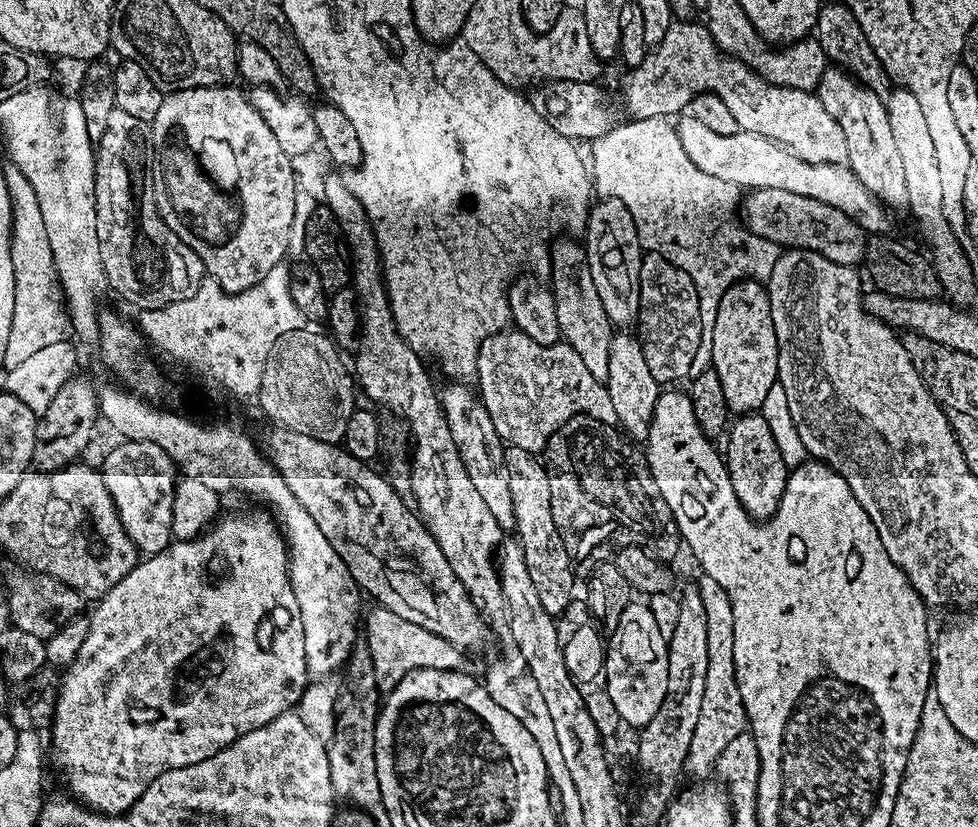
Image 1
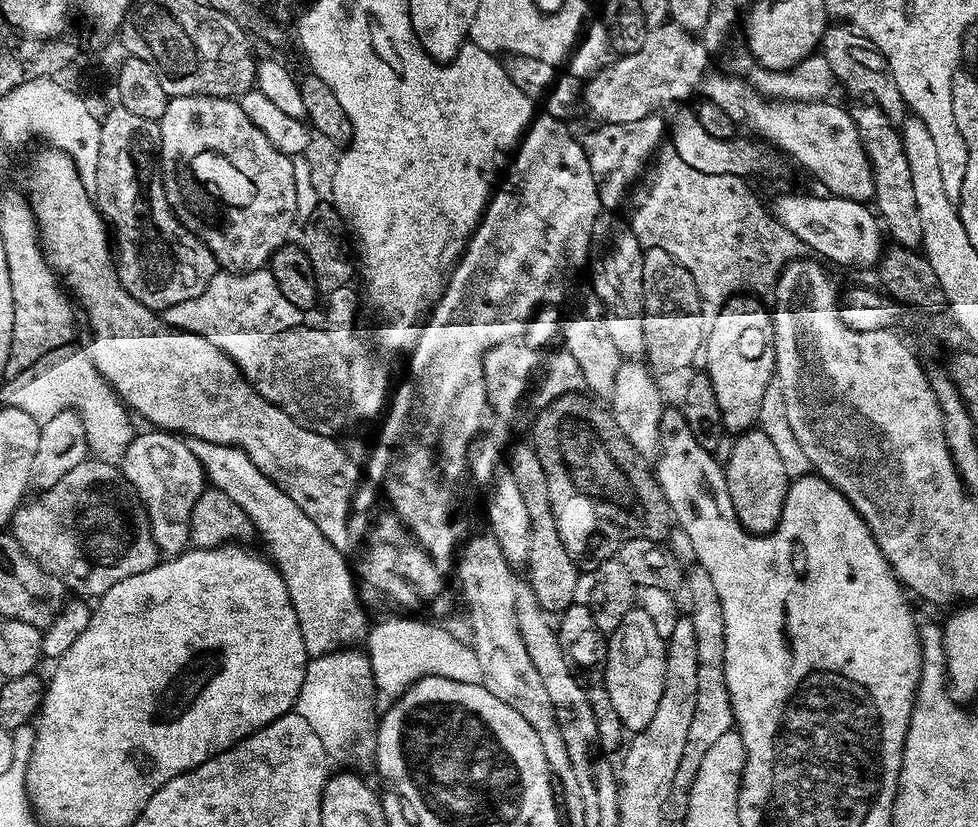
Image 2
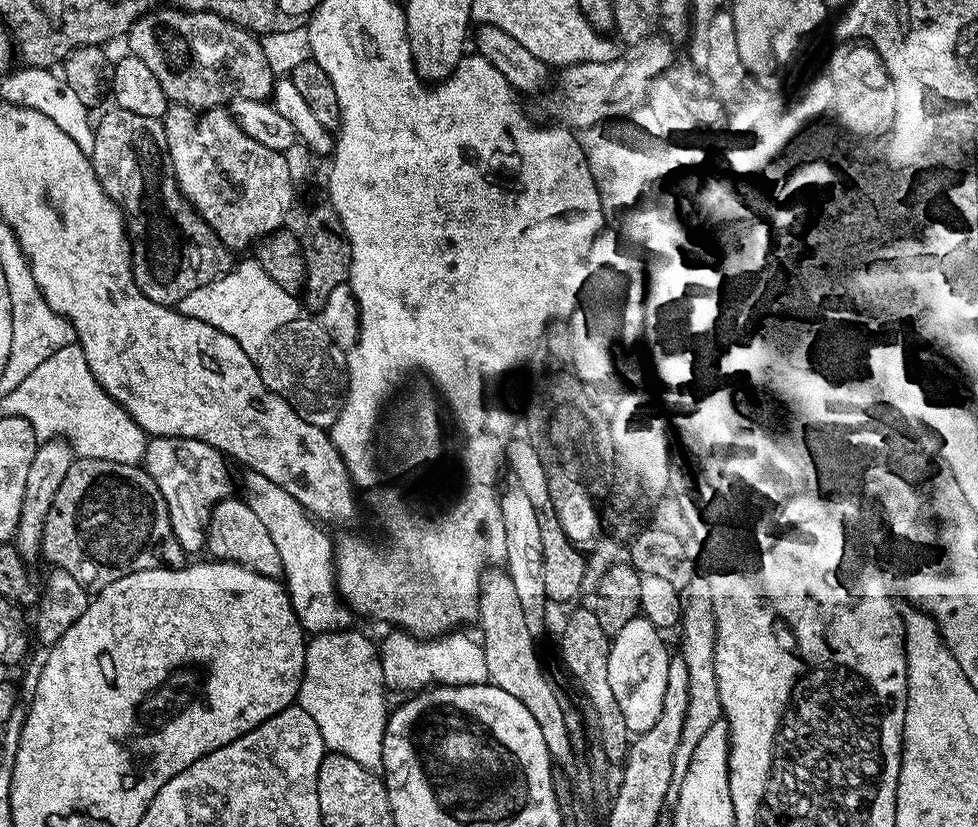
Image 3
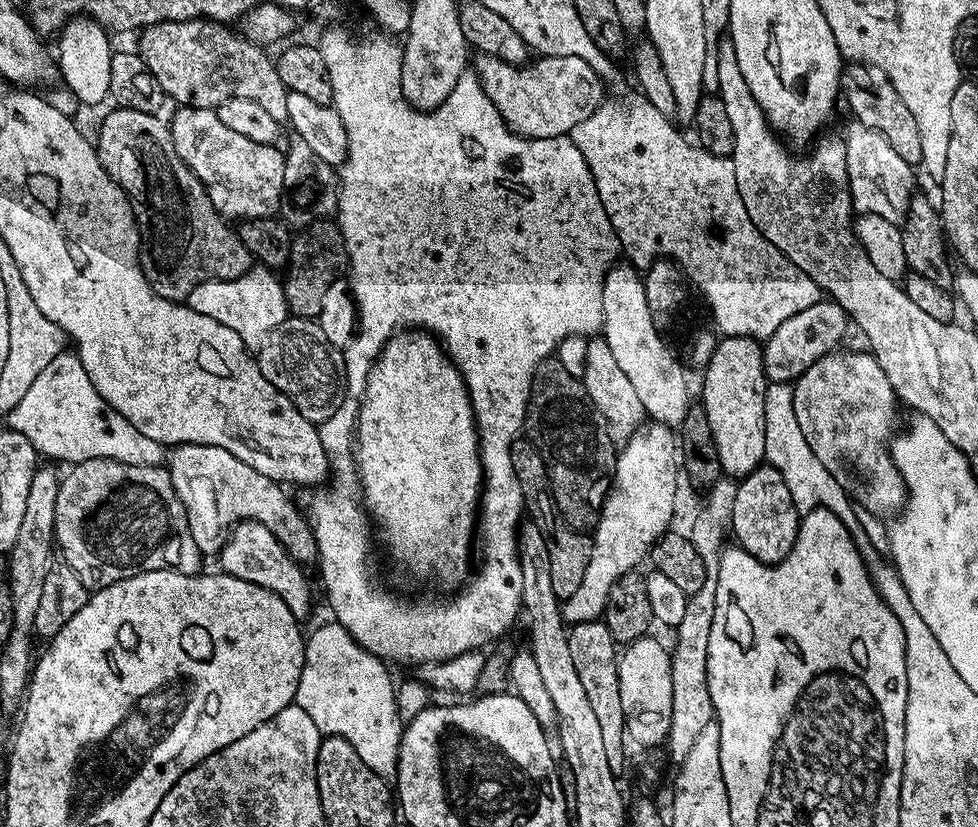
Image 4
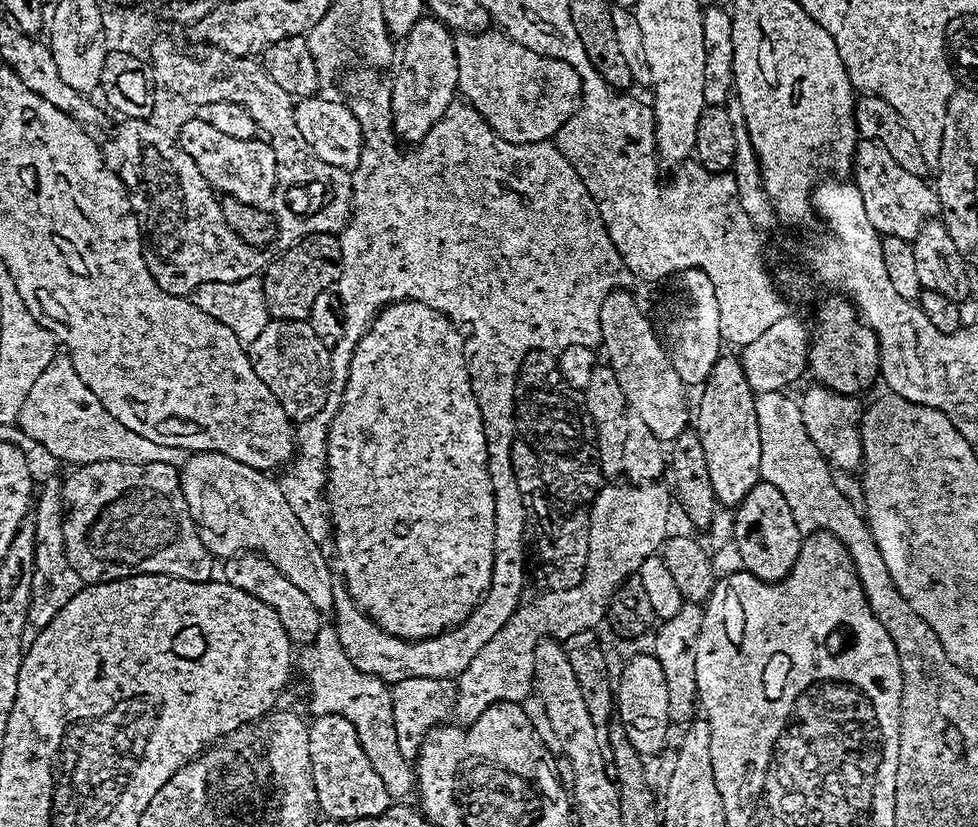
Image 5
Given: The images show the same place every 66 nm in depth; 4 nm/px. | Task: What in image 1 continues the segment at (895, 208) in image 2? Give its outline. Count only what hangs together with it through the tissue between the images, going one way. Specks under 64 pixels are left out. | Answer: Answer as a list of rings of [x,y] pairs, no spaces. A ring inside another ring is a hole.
[[[830,66],[824,72],[816,95],[822,106],[829,111],[832,120],[836,120],[843,130],[848,156],[846,162],[858,180],[879,198],[885,207],[907,209],[909,194],[903,157],[900,155],[899,145],[895,142],[885,99],[839,66]]]

